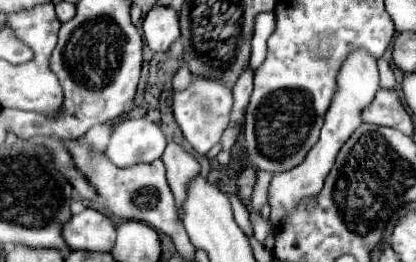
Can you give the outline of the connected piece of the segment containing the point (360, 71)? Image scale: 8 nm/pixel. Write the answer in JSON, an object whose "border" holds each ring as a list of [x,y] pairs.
{"border":[[[355,49],[349,53],[347,61],[341,65],[337,75],[337,91],[333,95],[333,101],[329,105],[329,111],[325,115],[325,123],[321,129],[319,141],[313,145],[313,149],[307,153],[305,161],[291,171],[277,173],[269,185],[269,207],[271,207],[271,221],[273,225],[281,225],[285,215],[305,197],[313,197],[321,191],[323,181],[329,173],[329,169],[335,163],[335,157],[341,149],[341,145],[347,141],[347,137],[363,123],[361,113],[363,109],[373,101],[375,93],[380,85],[377,59],[369,55],[365,49]]]}

